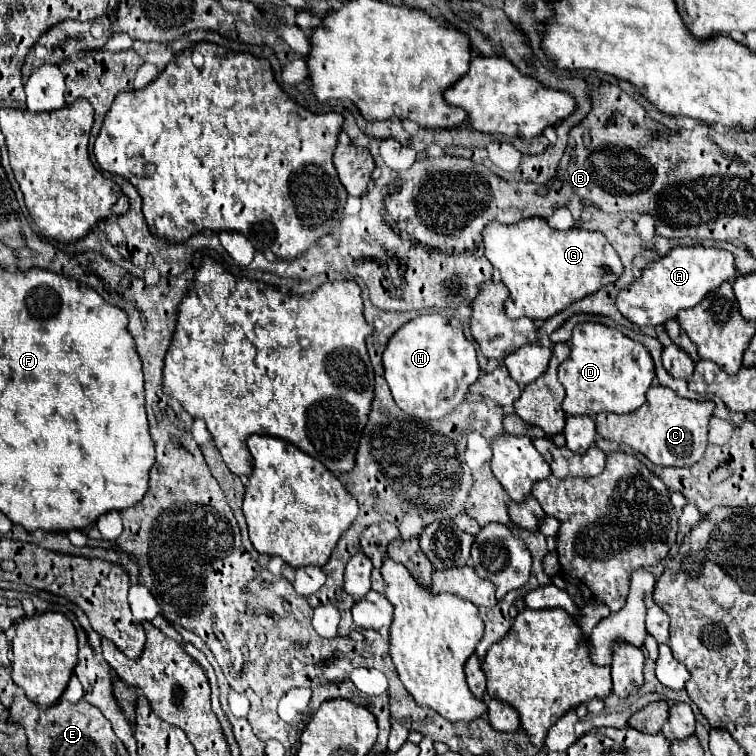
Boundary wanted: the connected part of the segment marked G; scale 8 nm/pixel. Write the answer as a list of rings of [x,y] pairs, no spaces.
[[[533,218],[533,220],[521,220],[517,224],[509,224],[509,226],[489,224],[485,228],[483,240],[485,240],[485,256],[501,272],[501,280],[511,292],[509,300],[505,302],[505,312],[513,320],[527,316],[533,322],[545,322],[547,318],[553,318],[555,314],[563,312],[573,302],[599,292],[603,286],[617,282],[619,276],[623,274],[623,264],[617,252],[601,232],[589,232],[581,228],[569,228],[561,232],[561,230],[553,230],[541,218]]]

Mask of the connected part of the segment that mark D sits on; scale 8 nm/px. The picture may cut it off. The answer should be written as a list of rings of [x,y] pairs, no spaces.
[[[577,324],[571,336],[571,354],[569,358],[559,366],[559,382],[565,386],[567,396],[563,400],[563,410],[571,416],[591,416],[595,418],[601,412],[633,412],[639,406],[645,404],[645,394],[651,388],[655,380],[655,366],[649,350],[623,336],[619,330],[609,328],[605,324]]]

